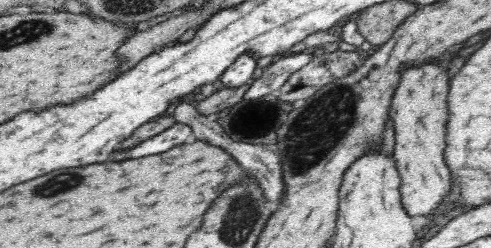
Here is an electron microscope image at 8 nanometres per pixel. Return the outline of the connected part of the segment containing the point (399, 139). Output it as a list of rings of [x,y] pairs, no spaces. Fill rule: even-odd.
[[[422,64],[404,67],[401,80],[395,88],[390,104],[390,118],[396,126],[394,162],[400,175],[402,207],[412,216],[428,216],[441,207],[441,202],[452,188],[450,170],[444,164],[446,148],[446,122],[448,122],[448,74],[444,66]],[[442,70],[442,72],[438,72]]]

